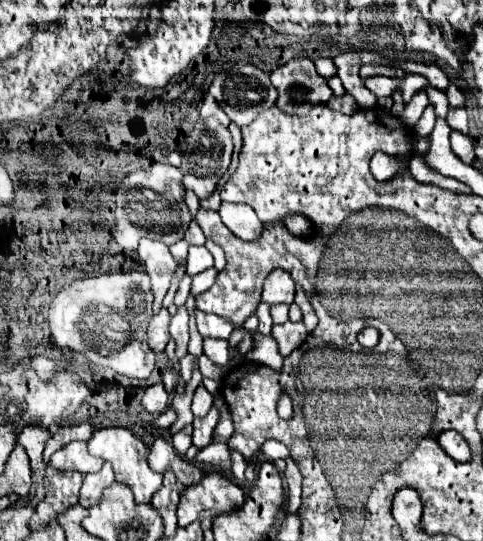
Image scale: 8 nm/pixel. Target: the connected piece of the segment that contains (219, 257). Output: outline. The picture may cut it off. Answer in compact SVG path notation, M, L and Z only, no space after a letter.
M207 239L205 242L205 247L211 252L214 257L214 265L213 267L219 272L226 265L226 258L224 251L220 246L214 243L212 240Z

